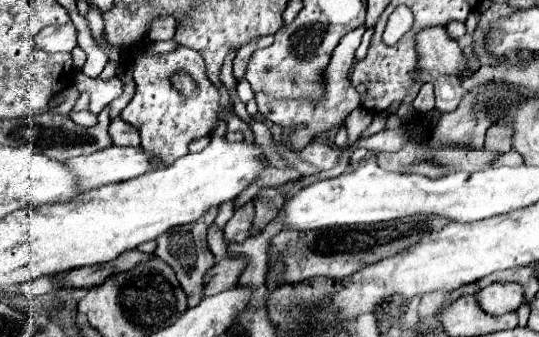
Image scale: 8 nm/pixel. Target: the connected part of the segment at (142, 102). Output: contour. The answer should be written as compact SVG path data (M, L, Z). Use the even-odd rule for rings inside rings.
M180 46L174 52L168 54L150 54L150 52L140 52L134 56L132 60L132 76L136 80L136 92L132 102L120 112L120 118L128 124L132 124L134 128L138 128L140 138L142 138L142 148L146 152L156 152L156 156L162 158L162 162L168 166L172 162L176 162L180 156L188 154L188 144L194 138L200 136L208 136L218 120L218 107L220 93L217 88L212 86L212 82L206 76L206 66L200 53L183 46ZM176 70L186 70L200 86L200 92L194 97L182 96L176 89L170 86L170 74Z

